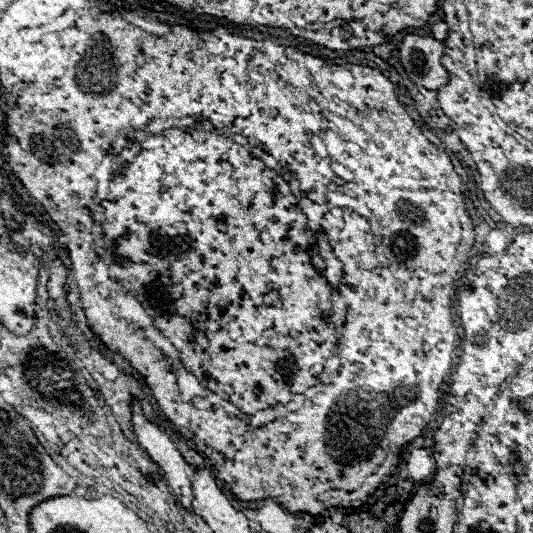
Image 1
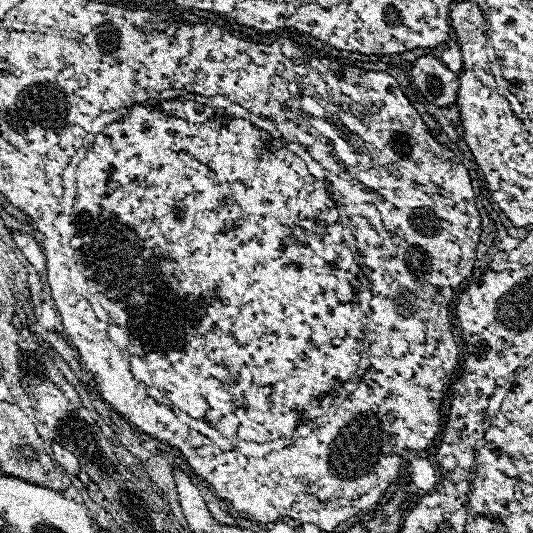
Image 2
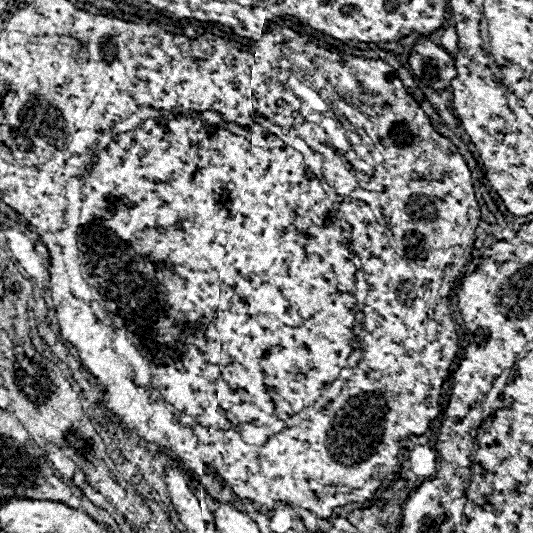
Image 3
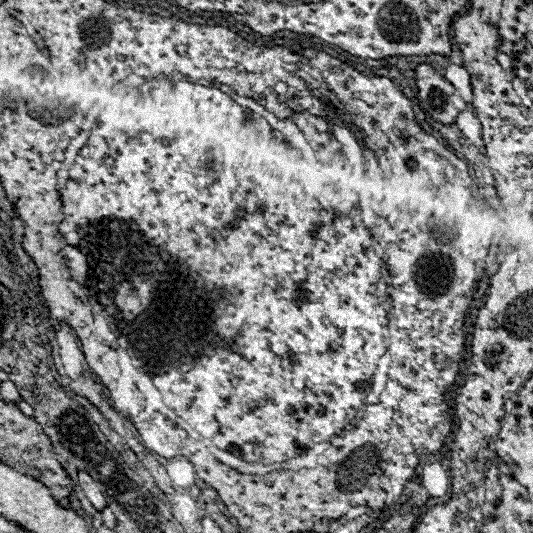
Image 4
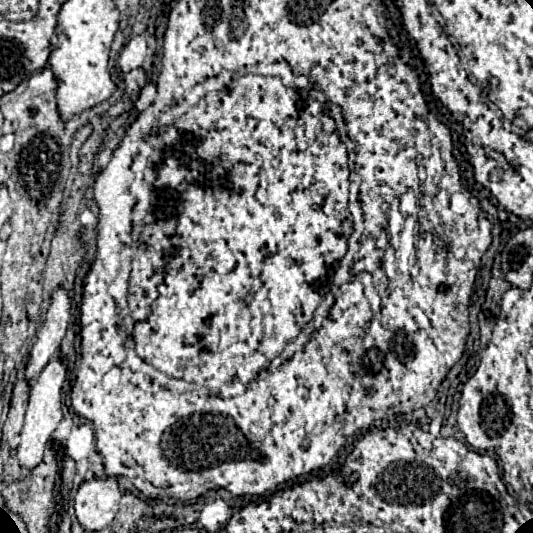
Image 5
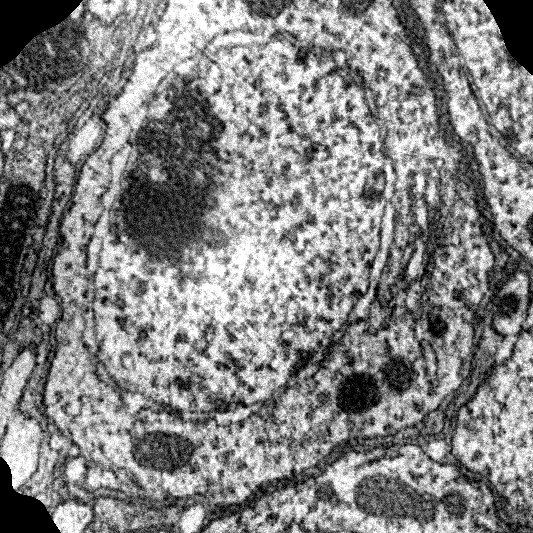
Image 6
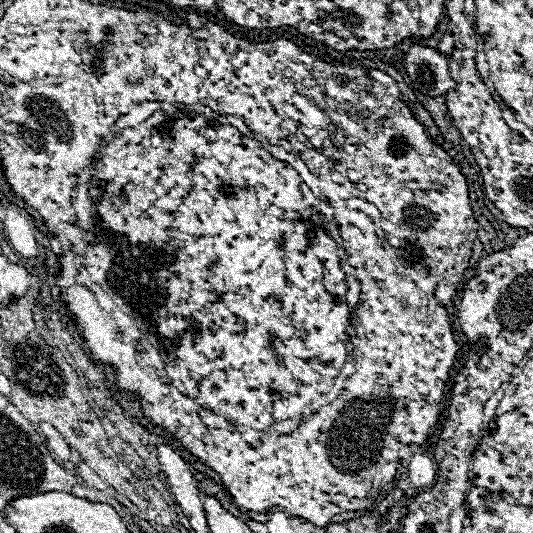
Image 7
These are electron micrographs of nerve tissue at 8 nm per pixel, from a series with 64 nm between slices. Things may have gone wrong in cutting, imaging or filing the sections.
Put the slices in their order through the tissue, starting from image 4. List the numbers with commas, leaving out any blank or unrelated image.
4, 6, 2, 3, 7, 5, 1

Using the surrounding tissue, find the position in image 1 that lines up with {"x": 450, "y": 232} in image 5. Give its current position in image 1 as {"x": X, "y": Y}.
{"x": 360, "y": 105}

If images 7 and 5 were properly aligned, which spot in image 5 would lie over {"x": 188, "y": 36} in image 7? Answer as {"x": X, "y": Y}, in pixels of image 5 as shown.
{"x": 390, "y": 57}

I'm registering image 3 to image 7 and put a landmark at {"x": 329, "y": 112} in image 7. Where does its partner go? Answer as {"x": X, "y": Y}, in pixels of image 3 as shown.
{"x": 329, "y": 101}

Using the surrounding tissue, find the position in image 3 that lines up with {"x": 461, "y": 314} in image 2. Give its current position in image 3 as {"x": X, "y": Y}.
{"x": 461, "y": 303}

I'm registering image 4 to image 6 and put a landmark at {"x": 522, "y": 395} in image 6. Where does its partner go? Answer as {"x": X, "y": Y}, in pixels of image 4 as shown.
{"x": 514, "y": 136}

